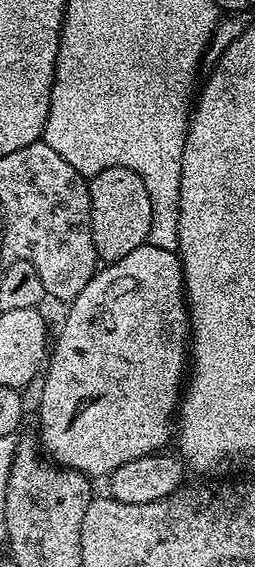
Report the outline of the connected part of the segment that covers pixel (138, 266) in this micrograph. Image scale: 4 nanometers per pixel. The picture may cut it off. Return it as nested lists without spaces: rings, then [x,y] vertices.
[[[148,243],[135,247],[131,255],[123,255],[123,259],[98,268],[68,309],[61,334],[58,337],[56,334],[52,342],[40,382],[39,445],[56,464],[77,469],[93,479],[104,478],[115,467],[164,450],[168,441],[170,444],[175,414],[183,396],[187,350],[191,345],[181,258],[174,251],[163,251],[163,247]]]

